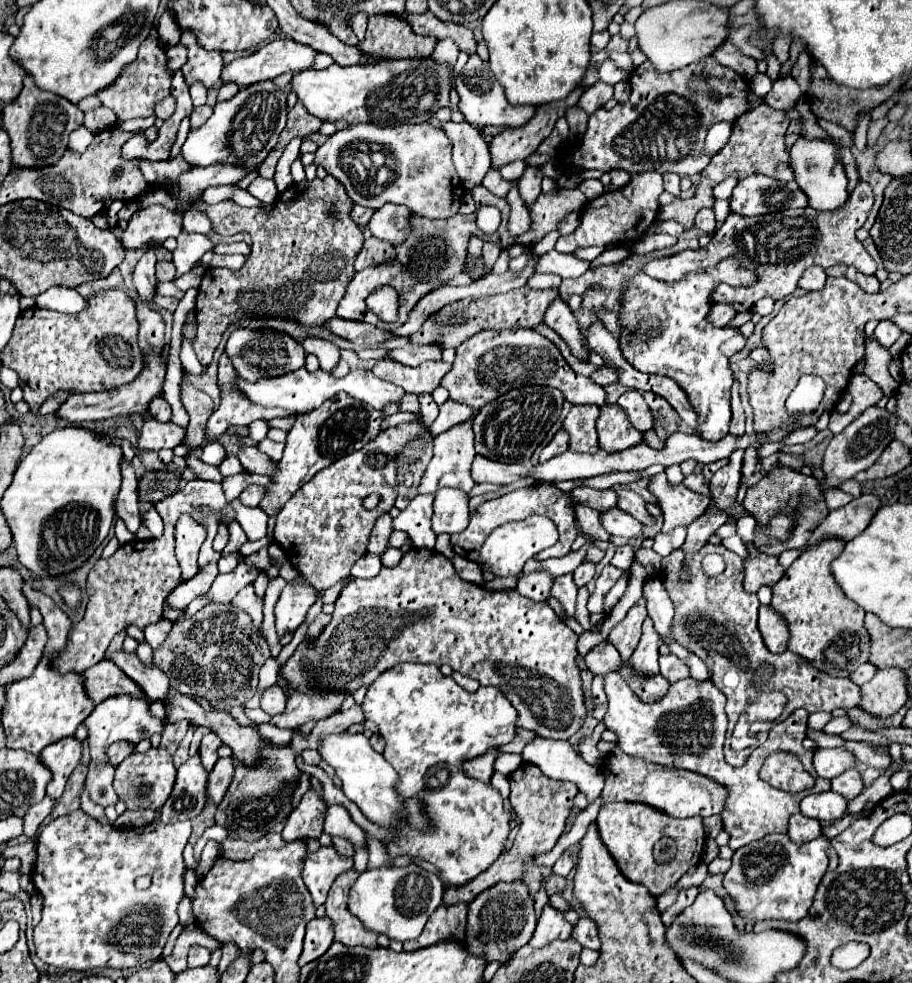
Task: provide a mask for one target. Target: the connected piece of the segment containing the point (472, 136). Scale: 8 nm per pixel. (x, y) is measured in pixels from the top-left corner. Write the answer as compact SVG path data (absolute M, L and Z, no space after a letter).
M442 123L442 129L452 141L452 161L464 187L476 187L482 183L490 169L488 143L468 123Z

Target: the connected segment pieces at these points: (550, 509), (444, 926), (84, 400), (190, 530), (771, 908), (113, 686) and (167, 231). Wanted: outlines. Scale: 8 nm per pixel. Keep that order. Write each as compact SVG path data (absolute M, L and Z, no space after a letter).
M542 483L542 485L536 485L536 487L524 487L524 489L516 489L508 495L502 495L502 497L496 497L496 499L490 499L490 501L484 501L476 513L470 517L470 525L458 533L458 535L452 535L452 549L454 553L462 555L462 557L468 557L470 561L476 561L478 557L478 551L482 547L482 543L486 541L488 533L492 533L496 527L505 524L510 521L524 520L532 513L542 513L546 515L548 519L554 521L554 525L558 527L558 533L560 533L560 539L558 542L550 548L547 548L537 555L535 559L545 560L549 558L561 558L564 555L570 553L570 545L574 543L578 531L574 527L574 511L572 511L572 497L568 497L568 493L564 491L558 491L556 487L552 487L550 483Z
M460 903L460 905L450 905L444 907L440 905L428 919L422 935L410 943L404 943L404 951L418 951L448 939L458 939L464 941L464 927L466 927L466 909L468 903Z
M148 353L144 359L144 371L128 385L122 385L112 391L102 391L102 393L84 393L84 395L74 395L70 397L56 415L60 419L70 421L70 423L82 423L82 421L100 421L100 419L110 419L110 417L122 417L122 415L142 415L148 417L148 405L154 397L162 393L162 383L166 375L166 359L162 353Z
M182 513L176 523L176 559L182 569L180 581L188 581L198 573L198 549L206 539L206 527L192 515Z
M766 835L752 845L744 845L734 851L732 867L724 875L724 889L736 905L736 913L744 917L746 923L756 923L764 919L800 921L808 915L816 887L828 869L826 849L830 841L818 837L804 845L796 845L788 835Z
M102 659L100 663L88 667L82 675L86 695L94 703L100 703L104 701L104 697L116 693L140 693L140 689L136 689L136 685L132 685L132 681L124 677L124 671L116 669L116 665L112 665L112 661L108 659Z
M154 205L132 215L120 241L126 251L148 249L152 245L160 247L168 237L176 239L180 231L182 231L182 213Z

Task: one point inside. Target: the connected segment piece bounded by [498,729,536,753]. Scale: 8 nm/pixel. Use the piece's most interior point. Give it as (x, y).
(522, 737)

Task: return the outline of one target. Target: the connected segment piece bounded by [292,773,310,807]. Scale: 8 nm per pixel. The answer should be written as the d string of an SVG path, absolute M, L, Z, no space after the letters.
M300 775L298 777L298 785L296 785L296 789L294 789L294 797L292 797L292 807L296 807L298 803L300 803L300 799L302 799L302 795L306 793L310 789L310 777L308 775Z

